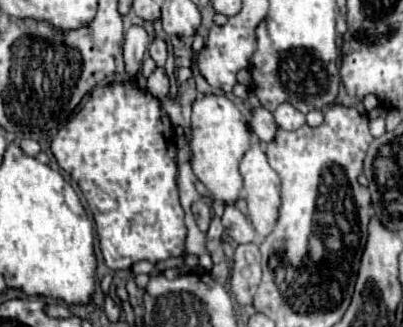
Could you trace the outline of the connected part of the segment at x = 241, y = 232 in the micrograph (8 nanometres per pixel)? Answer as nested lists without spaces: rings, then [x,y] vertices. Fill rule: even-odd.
[[[226,206],[226,208],[224,208],[222,224],[224,224],[228,236],[234,238],[238,244],[252,242],[254,236],[256,236],[256,232],[254,232],[250,220],[248,220],[236,206]]]

